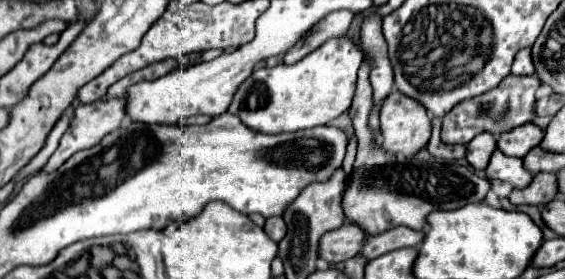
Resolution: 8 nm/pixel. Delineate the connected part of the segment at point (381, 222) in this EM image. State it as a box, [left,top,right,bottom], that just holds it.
[343,61,491,235]

